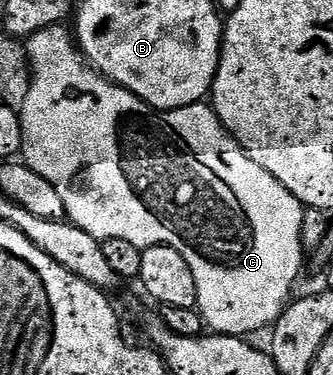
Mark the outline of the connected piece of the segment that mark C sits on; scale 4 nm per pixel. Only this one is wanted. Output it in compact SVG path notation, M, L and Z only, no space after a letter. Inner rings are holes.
M65 26L43 28L28 37L27 68L31 75L27 80L25 100L19 105L21 134L24 140L23 160L31 170L35 170L35 174L47 178L47 182L55 186L59 198L63 198L69 223L87 230L87 234L102 242L111 238L123 238L123 242L131 242L131 246L142 250L160 244L179 250L187 266L191 266L191 275L195 277L197 291L196 309L210 333L245 338L250 335L248 332L257 332L260 328L268 329L274 325L294 295L293 287L301 276L301 263L307 254L307 248L301 240L307 209L293 197L291 190L287 190L278 180L271 178L271 174L267 174L267 170L263 170L259 162L251 162L248 154L237 145L237 139L221 125L221 120L212 107L202 102L170 112L160 112L159 109L143 103L138 96L131 94L131 90L113 83L90 66L82 56L81 49L77 47L74 33L70 29L68 32Z

